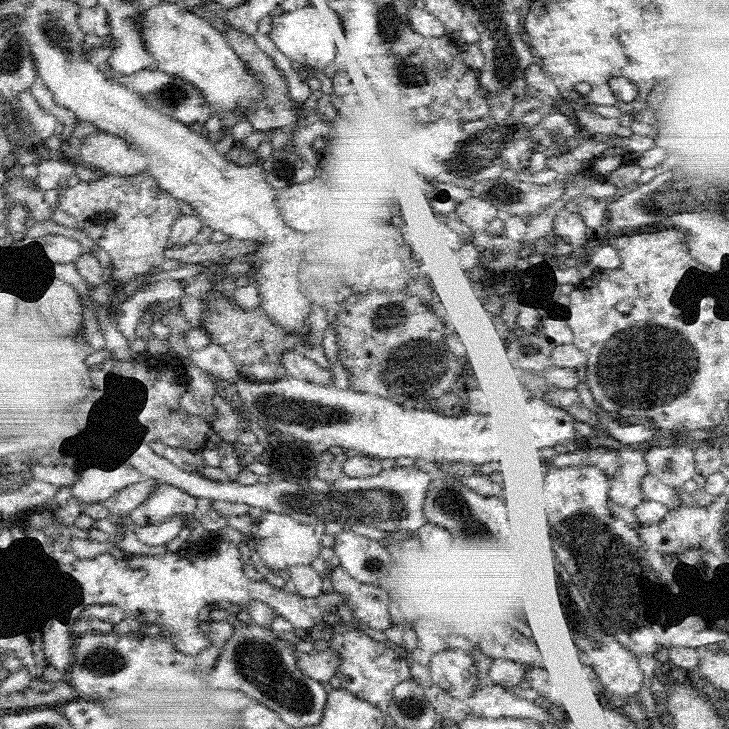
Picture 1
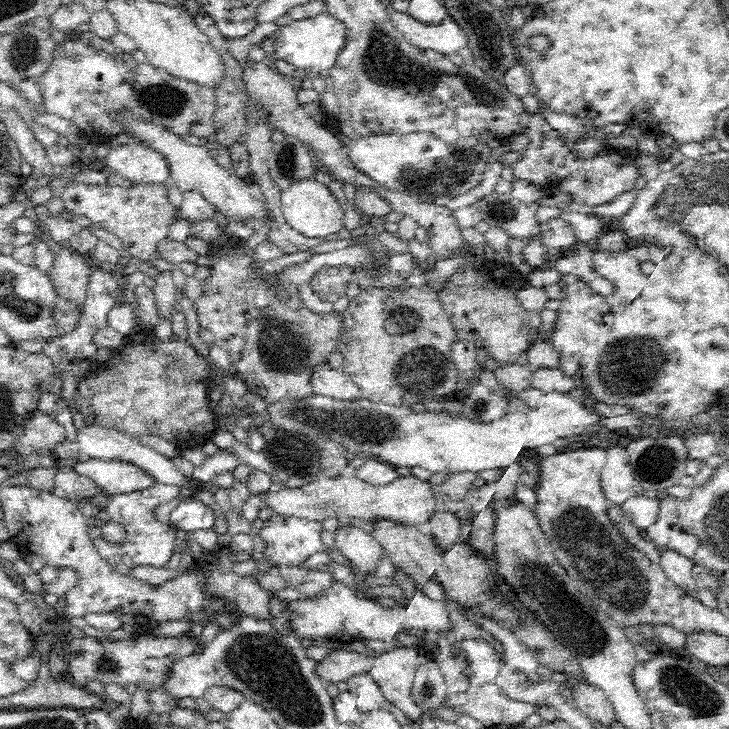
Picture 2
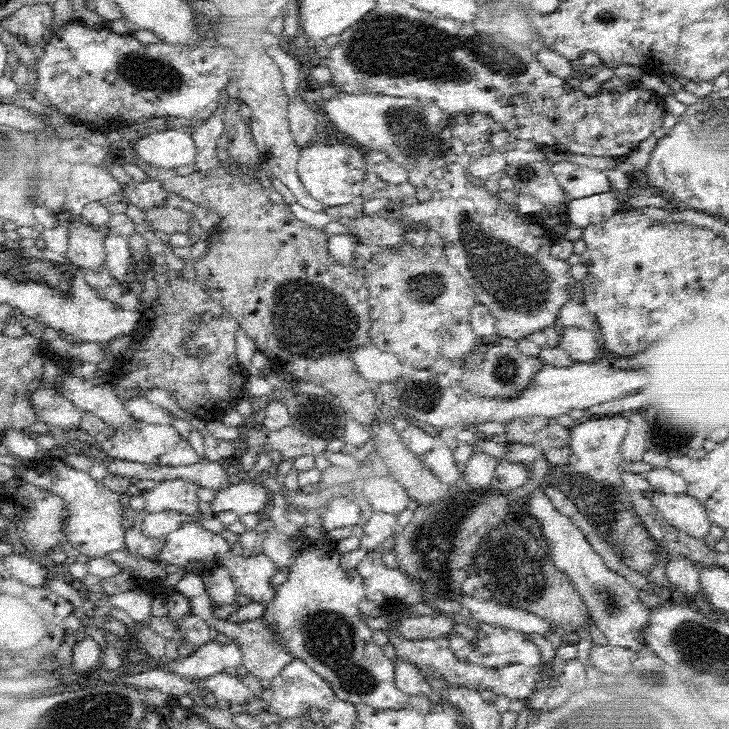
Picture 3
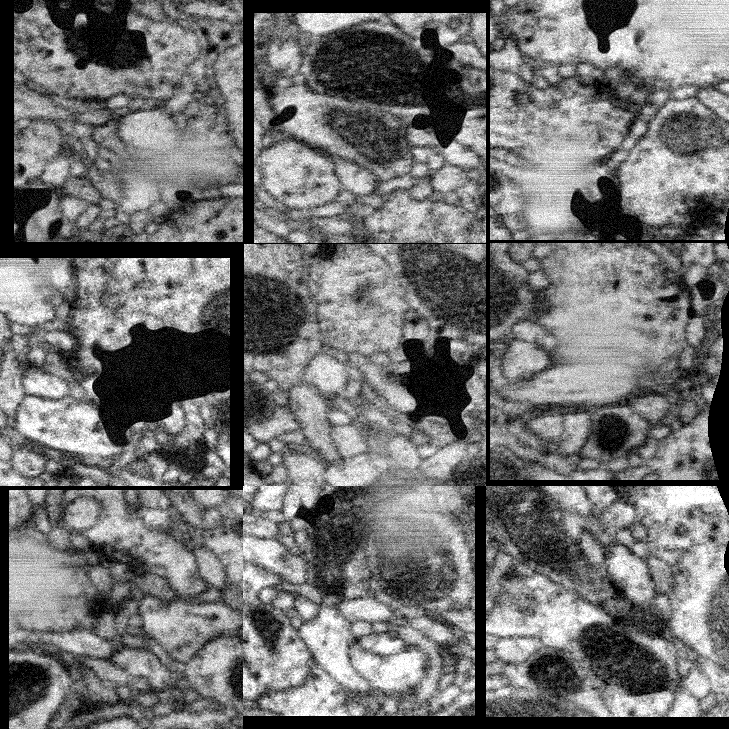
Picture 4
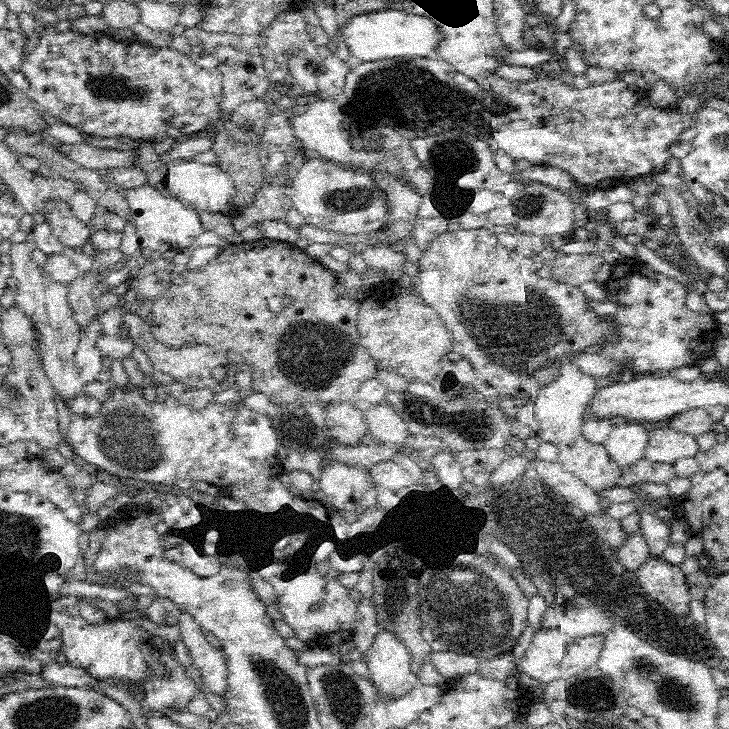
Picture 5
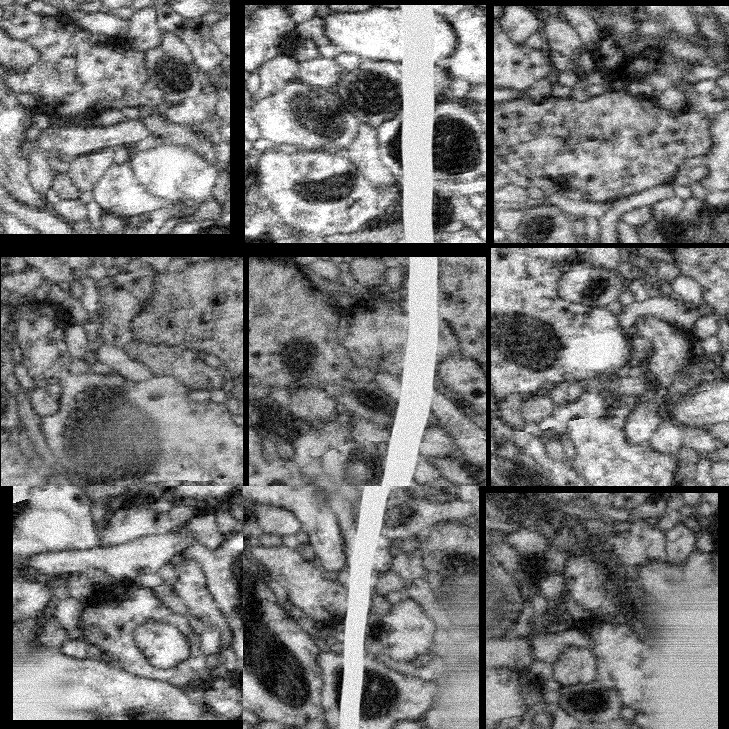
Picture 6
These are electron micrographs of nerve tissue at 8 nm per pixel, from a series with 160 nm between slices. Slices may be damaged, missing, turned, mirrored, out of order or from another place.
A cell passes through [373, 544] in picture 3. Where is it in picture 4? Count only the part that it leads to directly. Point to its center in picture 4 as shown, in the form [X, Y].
[303, 493]

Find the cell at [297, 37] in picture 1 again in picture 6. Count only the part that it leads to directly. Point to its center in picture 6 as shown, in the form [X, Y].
[393, 36]

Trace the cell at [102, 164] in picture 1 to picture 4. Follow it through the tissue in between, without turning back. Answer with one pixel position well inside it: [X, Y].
[153, 130]

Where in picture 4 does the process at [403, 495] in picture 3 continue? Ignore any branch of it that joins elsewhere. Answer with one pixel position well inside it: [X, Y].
[303, 471]

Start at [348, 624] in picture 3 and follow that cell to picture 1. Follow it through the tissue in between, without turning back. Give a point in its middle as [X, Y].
[255, 661]

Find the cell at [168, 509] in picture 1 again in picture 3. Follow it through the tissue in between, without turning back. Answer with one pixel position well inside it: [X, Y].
[244, 497]

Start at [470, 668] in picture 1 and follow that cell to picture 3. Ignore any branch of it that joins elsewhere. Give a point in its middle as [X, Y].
[432, 655]

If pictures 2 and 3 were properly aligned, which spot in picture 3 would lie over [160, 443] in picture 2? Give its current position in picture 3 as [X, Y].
[190, 422]

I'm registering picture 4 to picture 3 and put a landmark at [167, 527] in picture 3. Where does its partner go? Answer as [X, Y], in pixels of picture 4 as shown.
[98, 510]

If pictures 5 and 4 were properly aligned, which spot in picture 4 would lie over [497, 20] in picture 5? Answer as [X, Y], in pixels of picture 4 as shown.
[468, 17]

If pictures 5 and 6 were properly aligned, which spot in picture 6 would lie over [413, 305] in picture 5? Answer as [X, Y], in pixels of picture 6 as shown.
[389, 310]

